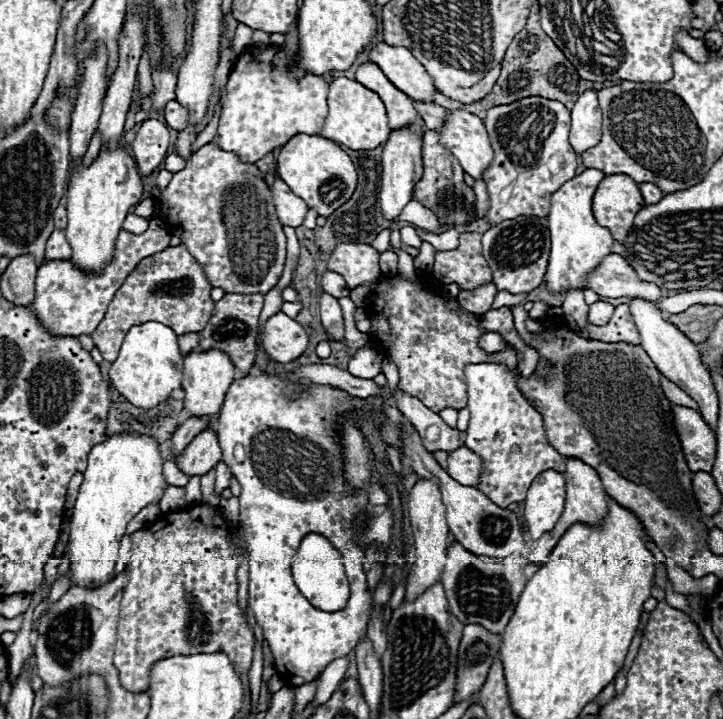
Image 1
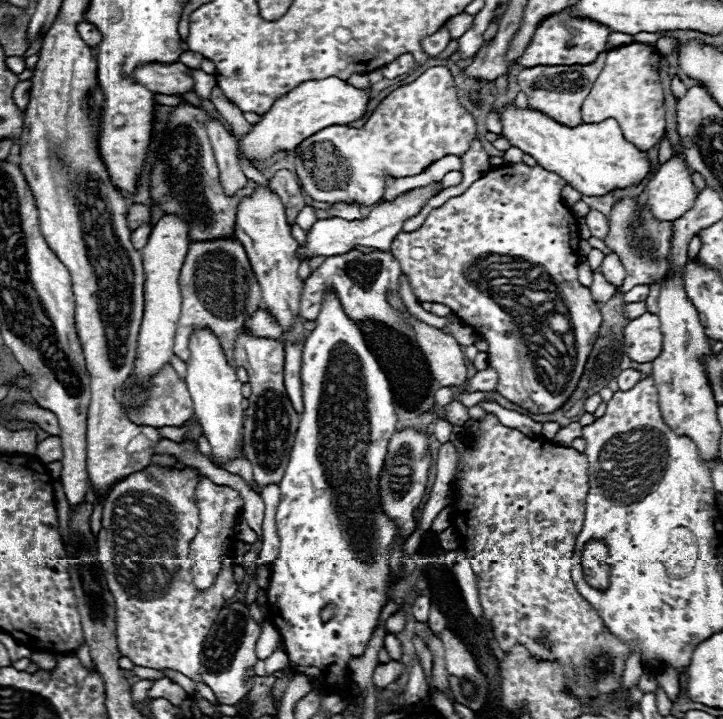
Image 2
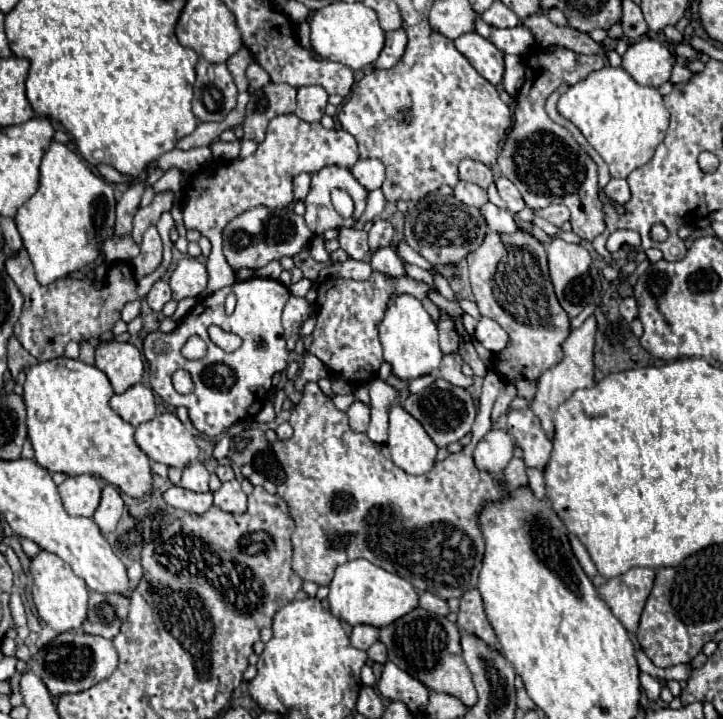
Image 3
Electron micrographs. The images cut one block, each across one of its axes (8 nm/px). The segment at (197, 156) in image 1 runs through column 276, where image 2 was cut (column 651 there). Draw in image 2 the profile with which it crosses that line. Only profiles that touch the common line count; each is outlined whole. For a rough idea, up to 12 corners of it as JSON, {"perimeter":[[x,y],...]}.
{"perimeter":[[636,200],[610,214],[604,244],[626,268],[624,290],[660,282],[672,222]]}

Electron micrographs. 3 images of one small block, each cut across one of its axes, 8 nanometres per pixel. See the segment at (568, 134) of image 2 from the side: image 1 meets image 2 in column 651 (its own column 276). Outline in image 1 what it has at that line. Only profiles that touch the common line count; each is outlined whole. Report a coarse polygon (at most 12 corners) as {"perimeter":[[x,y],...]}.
{"perimeter":[[296,134],[276,172],[320,216],[350,200],[358,178],[336,142]]}

